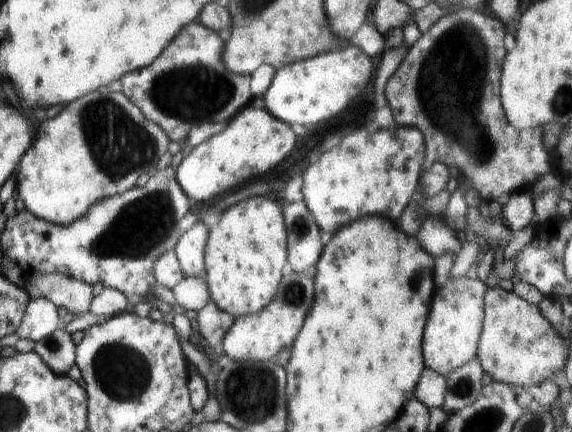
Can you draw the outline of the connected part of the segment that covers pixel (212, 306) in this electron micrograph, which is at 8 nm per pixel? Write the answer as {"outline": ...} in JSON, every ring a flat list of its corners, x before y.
{"outline":[[210,300,202,309,197,311,197,328,203,343,211,350,221,354,223,352,223,339,235,318,222,311,220,307]]}

